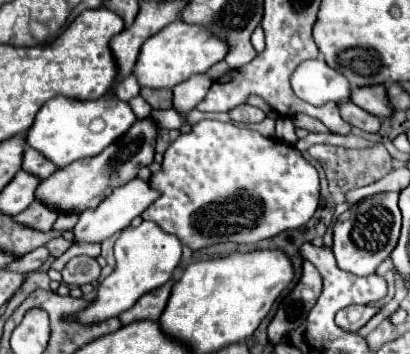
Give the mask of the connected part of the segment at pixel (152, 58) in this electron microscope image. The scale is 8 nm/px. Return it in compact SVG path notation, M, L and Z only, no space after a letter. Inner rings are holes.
M175 21L161 29L157 35L153 35L149 41L145 41L145 45L139 51L133 75L137 77L137 83L141 87L173 89L177 83L183 83L191 75L205 73L211 65L219 63L225 57L225 53L227 45L203 27Z

